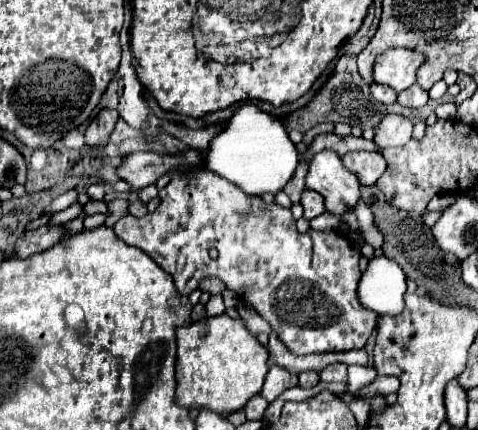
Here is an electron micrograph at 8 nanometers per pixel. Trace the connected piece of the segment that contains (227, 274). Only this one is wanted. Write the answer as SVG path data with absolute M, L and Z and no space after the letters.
M193 168L186 175L173 174L170 183L160 189L160 207L154 213L146 213L142 219L132 215L122 217L114 225L114 233L162 265L164 271L172 275L180 295L188 297L204 279L218 277L226 289L238 299L244 297L244 301L270 323L272 331L292 355L364 349L376 327L376 317L362 309L356 299L356 285L362 275L358 269L360 253L346 237L336 231L316 229L302 235L296 231L290 209L282 209L276 203L268 205L262 199L252 203L241 189L205 169Z

